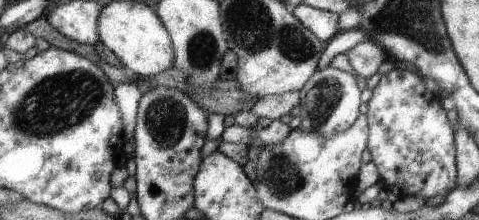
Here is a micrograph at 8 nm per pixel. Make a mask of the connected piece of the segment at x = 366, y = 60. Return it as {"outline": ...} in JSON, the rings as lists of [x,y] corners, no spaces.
{"outline":[[[371,39],[355,45],[346,52],[351,69],[364,78],[371,77],[385,61],[390,59],[389,53],[385,53],[383,47]]]}

